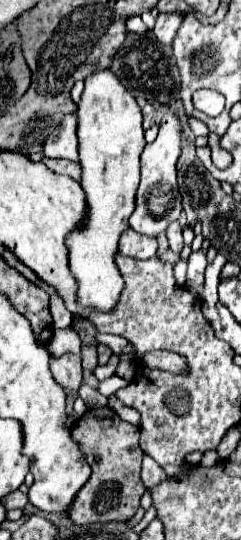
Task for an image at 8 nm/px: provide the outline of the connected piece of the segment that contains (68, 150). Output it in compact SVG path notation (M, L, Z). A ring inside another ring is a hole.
M68 114L54 136L44 144L44 156L48 158L66 158L80 162L78 158L78 140L76 140L76 114Z

